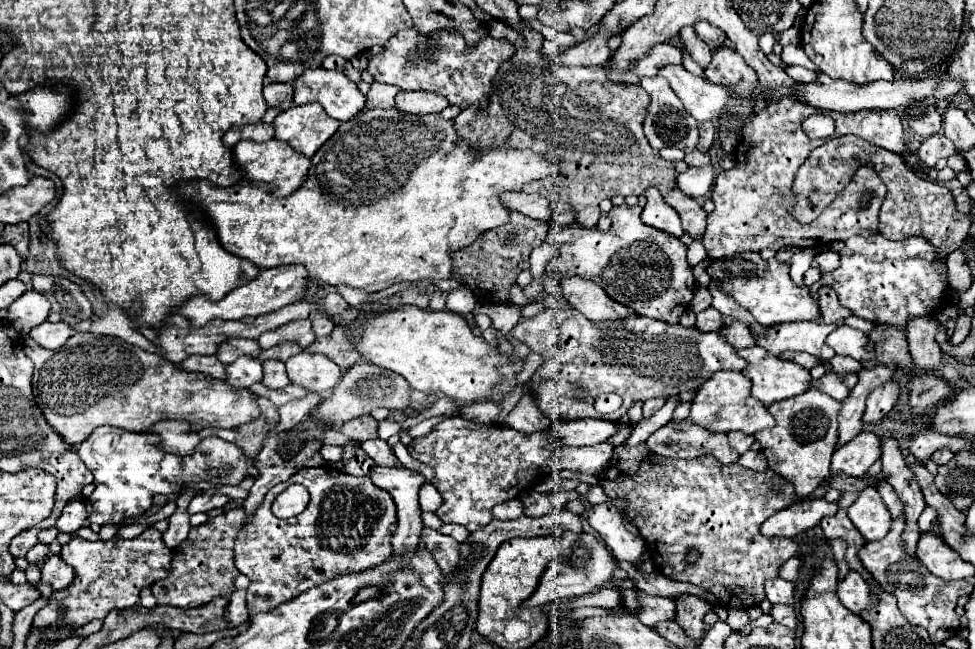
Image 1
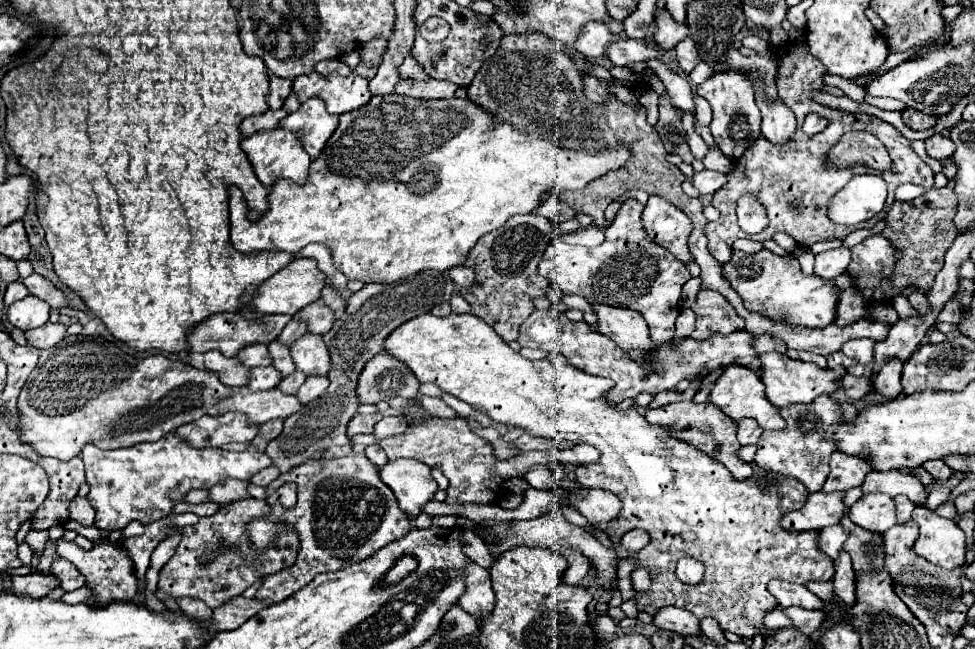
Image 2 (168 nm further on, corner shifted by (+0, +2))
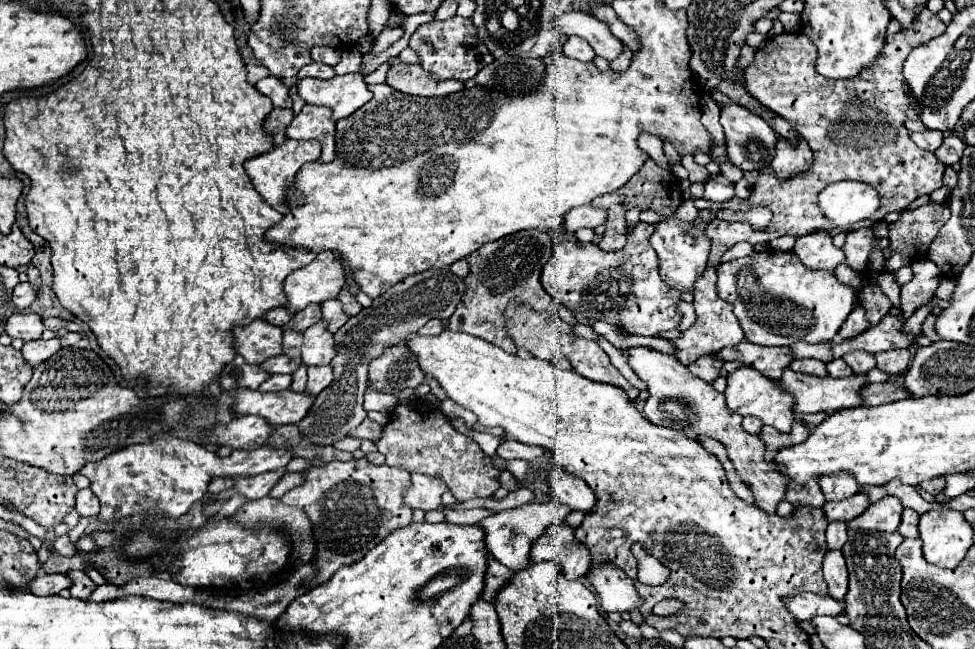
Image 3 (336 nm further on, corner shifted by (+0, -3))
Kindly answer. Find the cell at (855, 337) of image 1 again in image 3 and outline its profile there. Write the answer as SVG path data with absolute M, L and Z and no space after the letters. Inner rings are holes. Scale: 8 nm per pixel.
M865 351L847 353L843 359L853 369L853 373L859 373L859 375L865 375L867 371L871 371L875 367L875 357L871 353L865 353Z

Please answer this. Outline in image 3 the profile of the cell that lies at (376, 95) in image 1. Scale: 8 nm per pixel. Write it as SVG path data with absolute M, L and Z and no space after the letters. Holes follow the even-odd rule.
M389 59L389 61L385 61L381 67L377 67L373 73L369 73L367 77L365 77L365 81L367 83L385 83L387 81L387 69L389 69L389 63L393 63L395 59Z

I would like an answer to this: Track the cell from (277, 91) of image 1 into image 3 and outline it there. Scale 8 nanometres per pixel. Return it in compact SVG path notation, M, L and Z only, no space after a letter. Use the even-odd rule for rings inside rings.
M265 77L255 87L263 95L271 97L271 101L273 101L275 107L285 107L285 109L291 109L293 107L293 101L289 97L289 87L281 79L277 79L277 77Z

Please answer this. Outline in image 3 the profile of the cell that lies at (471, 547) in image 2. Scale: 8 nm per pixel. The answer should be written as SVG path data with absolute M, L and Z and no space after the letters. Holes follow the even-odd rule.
M489 559L487 561L487 573L485 573L485 589L483 589L483 597L487 601L493 601L495 593L501 589L501 585L505 585L511 577L511 569L507 569L505 565L501 565L497 559Z

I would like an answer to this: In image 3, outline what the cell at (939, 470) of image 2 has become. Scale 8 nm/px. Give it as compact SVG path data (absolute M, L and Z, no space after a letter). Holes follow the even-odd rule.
M933 477L933 479L929 479L929 481L923 481L921 487L923 487L927 493L931 493L931 495L939 495L939 493L943 491L943 487L945 487L945 477Z

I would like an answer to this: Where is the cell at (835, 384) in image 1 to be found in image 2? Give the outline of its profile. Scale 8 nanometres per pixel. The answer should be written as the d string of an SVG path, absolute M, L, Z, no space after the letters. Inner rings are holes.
M847 374L841 380L841 386L843 386L845 396L849 400L861 400L865 394L869 394L869 392L875 390L871 378L857 378L857 376L851 376L851 374Z

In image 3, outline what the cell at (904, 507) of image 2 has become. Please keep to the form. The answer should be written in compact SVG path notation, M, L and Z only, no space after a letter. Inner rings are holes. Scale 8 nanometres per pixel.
M905 509L905 511L903 511L901 525L899 525L897 531L899 531L903 537L919 537L917 521L919 521L919 515L917 515L913 509Z

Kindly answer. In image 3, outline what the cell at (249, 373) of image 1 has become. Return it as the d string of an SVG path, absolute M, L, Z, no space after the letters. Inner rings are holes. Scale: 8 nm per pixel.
M271 375L267 381L261 383L261 391L283 391L283 389L289 389L291 385L291 377L289 375Z

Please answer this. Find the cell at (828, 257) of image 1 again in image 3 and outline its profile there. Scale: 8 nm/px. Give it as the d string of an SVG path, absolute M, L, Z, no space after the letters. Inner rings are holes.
M817 231L817 233L797 239L793 253L805 267L813 271L835 273L837 265L845 261L843 251L831 243L831 235L825 231Z

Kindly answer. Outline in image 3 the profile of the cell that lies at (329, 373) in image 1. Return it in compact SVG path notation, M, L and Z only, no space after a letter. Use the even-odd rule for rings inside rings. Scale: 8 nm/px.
M319 321L311 325L303 333L303 365L313 367L313 365L329 365L331 359L335 357L335 345L333 345L333 333L329 333L327 323Z

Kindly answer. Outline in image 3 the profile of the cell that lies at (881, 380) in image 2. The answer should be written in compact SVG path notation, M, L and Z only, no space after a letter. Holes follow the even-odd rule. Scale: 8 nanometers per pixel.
M893 349L893 351L877 353L875 359L877 359L877 369L881 369L887 375L899 377L907 371L911 353L909 353L909 349Z

